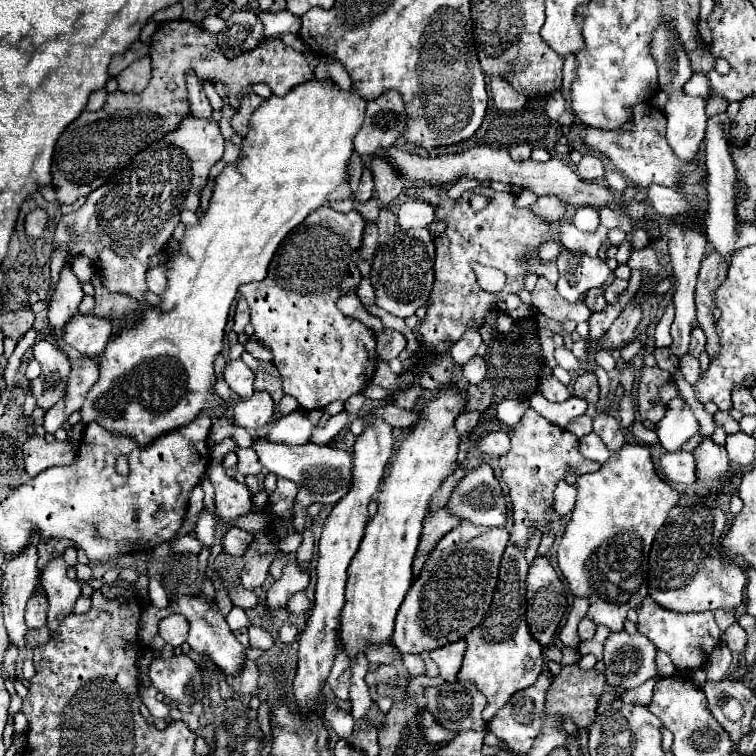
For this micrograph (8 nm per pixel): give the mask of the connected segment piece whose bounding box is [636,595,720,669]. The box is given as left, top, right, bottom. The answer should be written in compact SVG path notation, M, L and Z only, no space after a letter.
M650 595L642 599L636 607L638 611L638 631L646 633L654 645L668 653L678 669L700 669L708 661L714 647L720 643L720 629L714 613L674 613L660 607Z

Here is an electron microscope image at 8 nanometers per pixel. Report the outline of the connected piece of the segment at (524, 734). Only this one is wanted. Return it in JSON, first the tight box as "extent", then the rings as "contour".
{"extent":[488,671,552,755],"contour":[[[542,671],[538,675],[538,681],[530,689],[522,689],[522,691],[514,693],[514,697],[510,697],[510,701],[488,723],[488,729],[496,737],[500,737],[502,741],[506,741],[506,745],[510,747],[510,751],[516,753],[516,755],[524,755],[530,749],[532,741],[538,737],[540,729],[542,729],[542,717],[540,717],[540,713],[544,709],[544,693],[550,687],[550,681],[552,681],[552,673],[550,671]]]}

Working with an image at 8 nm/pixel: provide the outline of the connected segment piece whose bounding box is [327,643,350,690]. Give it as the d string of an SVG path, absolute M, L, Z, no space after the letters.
M339 643L336 650L334 665L327 679L327 683L330 684L333 690L338 684L338 678L346 670L346 668L349 668L349 666L350 666L350 661L348 655L343 645Z

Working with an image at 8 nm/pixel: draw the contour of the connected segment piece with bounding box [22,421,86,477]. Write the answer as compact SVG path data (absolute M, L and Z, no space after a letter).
M78 421L72 427L72 439L68 437L64 441L52 441L52 443L48 443L44 437L38 437L38 435L28 437L28 441L22 447L26 473L30 477L36 477L38 473L42 473L48 467L70 465L74 461L74 457L76 457L74 443L80 443L84 427L86 425L82 421Z

